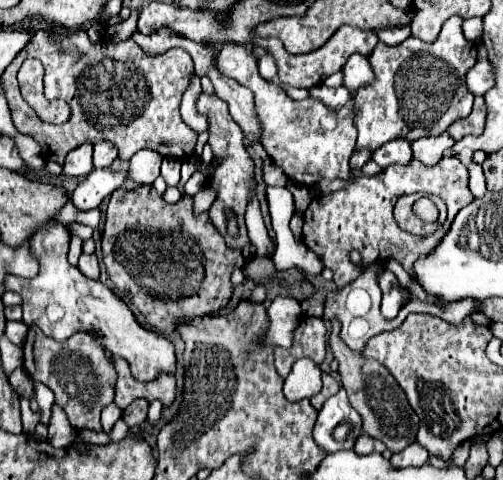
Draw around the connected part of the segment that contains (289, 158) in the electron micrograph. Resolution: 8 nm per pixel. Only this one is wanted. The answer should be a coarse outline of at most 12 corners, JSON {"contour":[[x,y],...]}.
{"contour":[[247,45],[217,67],[253,91],[261,143],[291,181],[351,179],[351,101],[331,112],[259,75]]}

